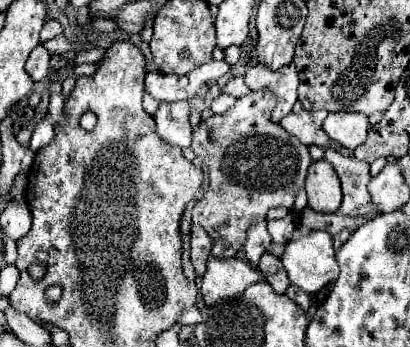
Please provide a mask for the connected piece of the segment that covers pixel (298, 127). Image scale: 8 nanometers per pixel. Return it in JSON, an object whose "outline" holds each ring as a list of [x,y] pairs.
{"outline":[[[302,109],[298,113],[284,115],[284,119],[280,119],[280,125],[288,133],[298,137],[304,145],[320,145],[320,147],[328,149],[330,139],[322,129],[322,123],[324,123],[326,115],[328,115],[328,111],[324,111],[324,109],[320,109],[320,111]]]}

